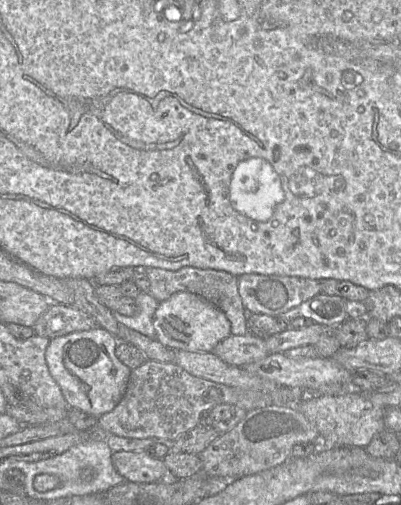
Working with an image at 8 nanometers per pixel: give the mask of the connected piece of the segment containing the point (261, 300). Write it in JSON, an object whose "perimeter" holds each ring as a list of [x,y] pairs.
{"perimeter":[[[244,274],[238,277],[238,290],[244,307],[250,313],[279,316],[320,294],[319,281],[294,276]]]}

